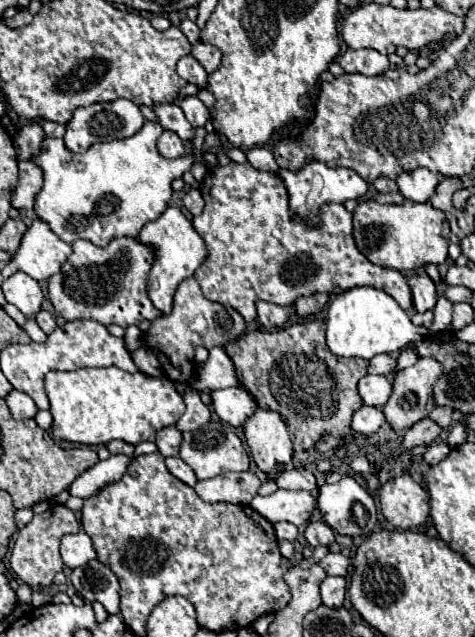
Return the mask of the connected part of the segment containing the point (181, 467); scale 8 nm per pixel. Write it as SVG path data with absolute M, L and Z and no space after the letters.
M166 458L166 468L172 472L172 476L176 476L180 482L184 482L188 486L194 486L198 482L192 468L182 458Z

